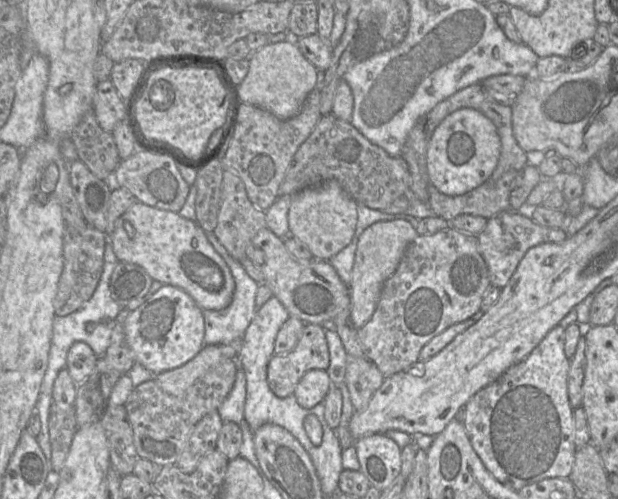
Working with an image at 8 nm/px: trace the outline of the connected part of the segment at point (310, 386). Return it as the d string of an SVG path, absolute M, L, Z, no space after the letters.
M312 369L302 376L293 395L301 407L311 409L324 401L330 388L331 381L327 371Z

